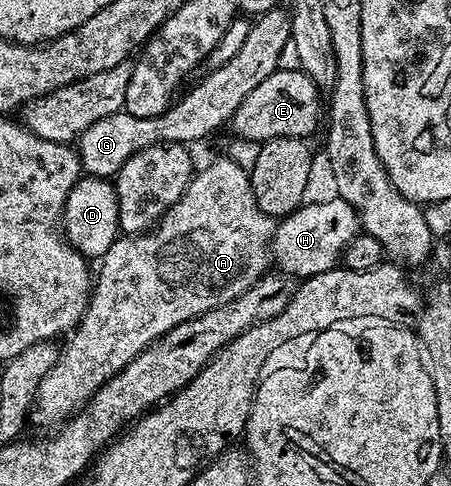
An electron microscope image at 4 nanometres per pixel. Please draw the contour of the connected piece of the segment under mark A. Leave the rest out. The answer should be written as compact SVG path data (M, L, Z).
M221 155L218 161L210 163L206 169L198 168L194 172L193 179L189 186L183 191L181 198L171 206L161 220L153 226L152 229L138 233L136 235L121 235L115 243L111 243L111 247L99 259L101 270L96 270L95 280L91 285L89 295L89 305L85 309L85 313L81 316L81 322L77 324L76 329L68 334L65 349L60 350L57 358L57 365L47 371L47 375L39 383L37 388L37 399L31 410L31 421L37 425L53 425L60 426L69 420L74 413L84 409L89 404L89 398L95 395L95 391L99 391L101 385L106 385L111 378L117 373L123 371L123 367L127 367L137 355L139 355L150 343L157 341L163 335L167 335L167 331L171 331L171 327L175 327L179 323L187 323L187 319L195 319L199 315L203 315L207 311L211 311L215 307L219 307L223 303L231 303L231 299L239 299L239 295L243 295L243 291L247 291L252 287L258 279L265 276L271 265L271 246L275 240L275 221L274 218L267 216L261 208L255 203L255 195L253 188L249 186L249 170L239 167L239 163L235 163L228 155Z

